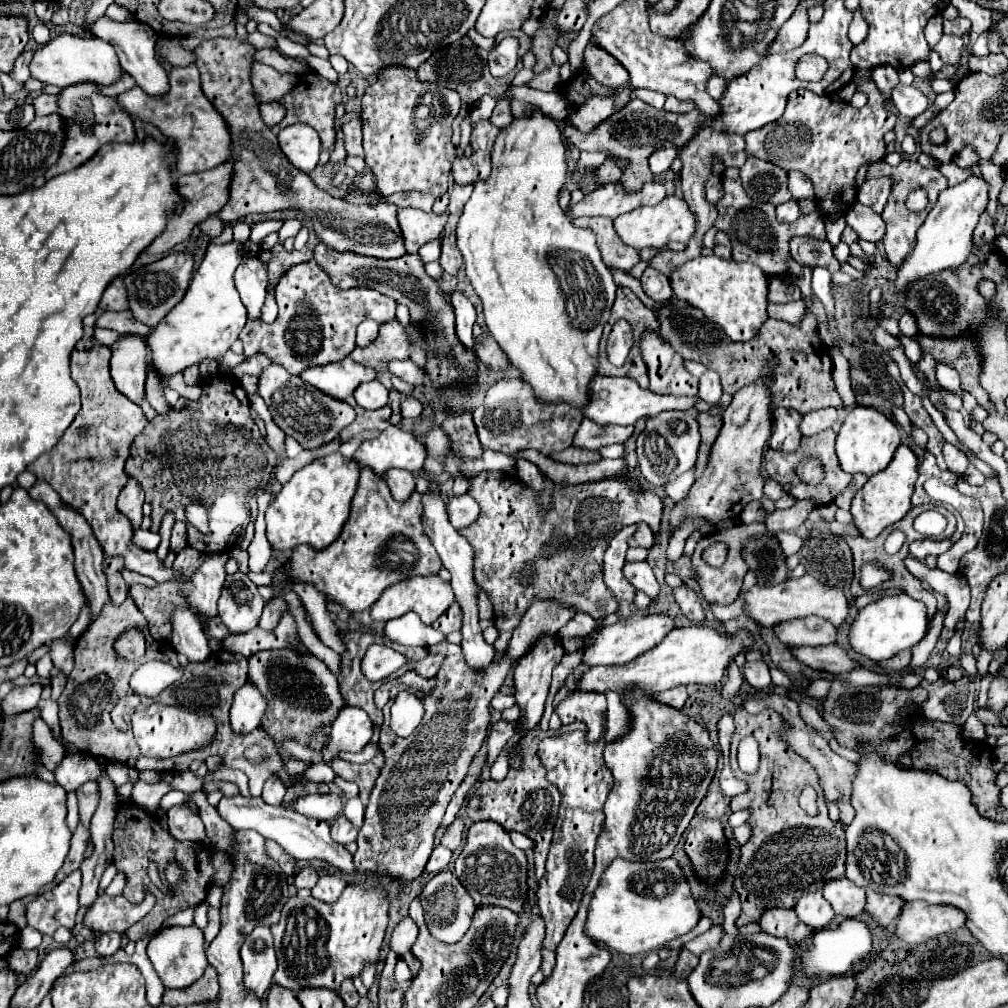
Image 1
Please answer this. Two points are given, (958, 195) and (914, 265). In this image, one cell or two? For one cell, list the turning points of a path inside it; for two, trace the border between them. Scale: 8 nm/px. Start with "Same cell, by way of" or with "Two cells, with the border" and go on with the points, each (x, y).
Same cell, by way of (937, 230)

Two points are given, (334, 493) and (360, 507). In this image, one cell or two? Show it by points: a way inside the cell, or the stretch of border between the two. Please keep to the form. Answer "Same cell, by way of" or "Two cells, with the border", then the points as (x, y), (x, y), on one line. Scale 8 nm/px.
Two cells, with the border (285, 555), (287, 552), (292, 551), (295, 546), (307, 545), (311, 548), (322, 550), (337, 540), (350, 516), (351, 500), (357, 489), (360, 469)

